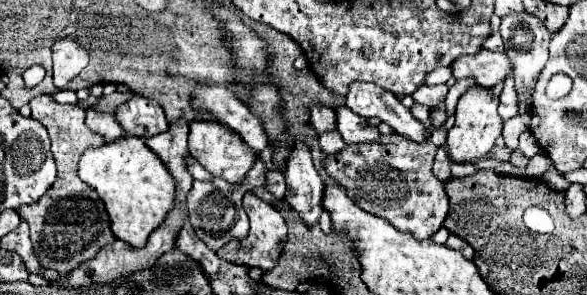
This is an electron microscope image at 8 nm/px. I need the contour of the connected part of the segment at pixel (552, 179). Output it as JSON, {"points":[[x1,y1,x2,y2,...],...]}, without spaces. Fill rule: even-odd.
{"points":[[554,166,544,173,542,180,553,190,566,190,570,185,561,174,556,172]]}

